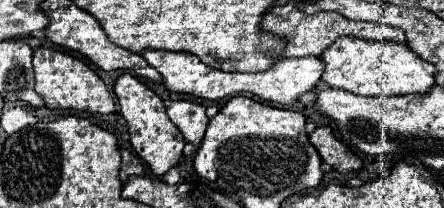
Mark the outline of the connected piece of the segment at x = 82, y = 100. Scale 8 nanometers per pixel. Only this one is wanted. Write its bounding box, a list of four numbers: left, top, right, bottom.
[33,47,115,113]

